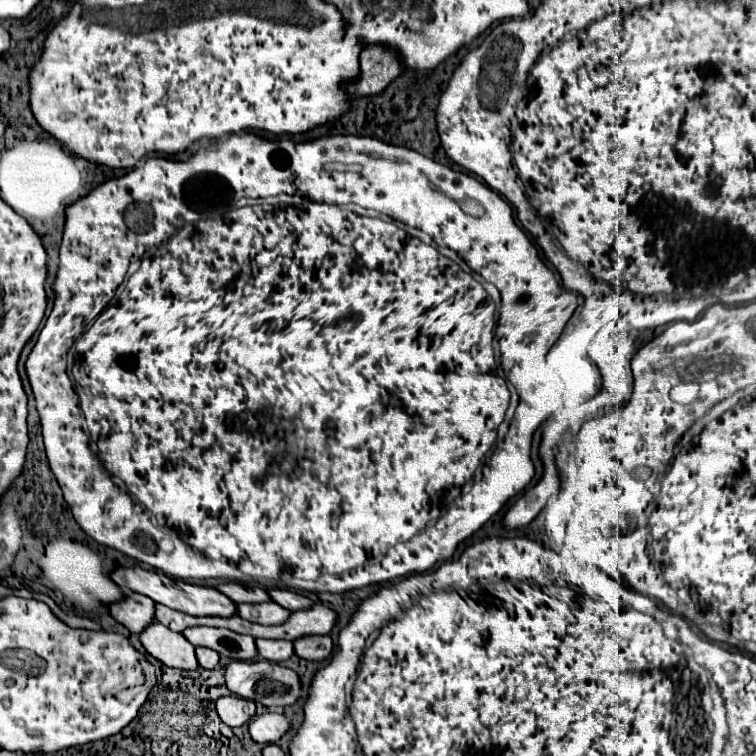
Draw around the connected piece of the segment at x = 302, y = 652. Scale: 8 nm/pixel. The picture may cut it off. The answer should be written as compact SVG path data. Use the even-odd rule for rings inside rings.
M306 636L294 642L296 656L312 662L322 662L330 658L332 650L334 650L334 644L330 636Z

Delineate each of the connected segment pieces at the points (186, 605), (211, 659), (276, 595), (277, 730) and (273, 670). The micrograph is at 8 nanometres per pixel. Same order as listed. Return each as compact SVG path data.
M116 568L110 578L120 586L120 588L128 588L132 592L144 594L148 598L152 598L156 604L164 604L172 610L190 614L190 616L236 616L236 602L232 602L226 594L222 594L216 588L206 588L206 586L194 586L176 578L170 578L166 574L158 574L158 572L150 572L150 570L142 570L142 568Z
M196 648L196 658L202 668L216 668L220 662L218 652L214 652L210 648Z
M274 588L274 590L268 590L268 594L270 594L270 598L274 602L278 602L280 606L284 606L288 610L294 610L294 612L312 608L312 600L310 598L306 598L304 594L292 592L292 590L278 590L278 588Z
M262 714L250 722L250 736L254 742L272 744L290 730L290 722L284 714Z
M234 660L226 666L226 686L232 694L252 700L252 702L260 702L262 706L290 706L294 704L300 696L302 696L302 684L300 678L294 670L282 666L282 664L274 664L274 662L244 662L244 660Z

